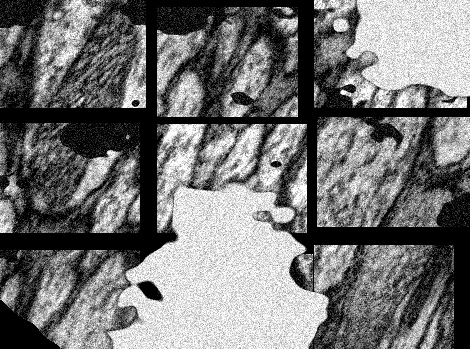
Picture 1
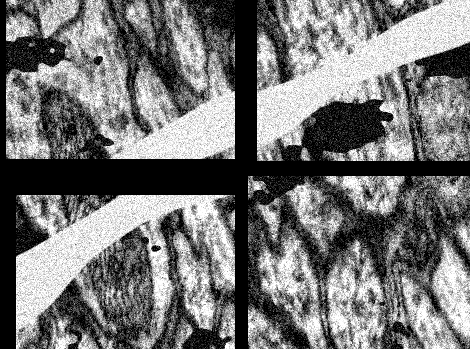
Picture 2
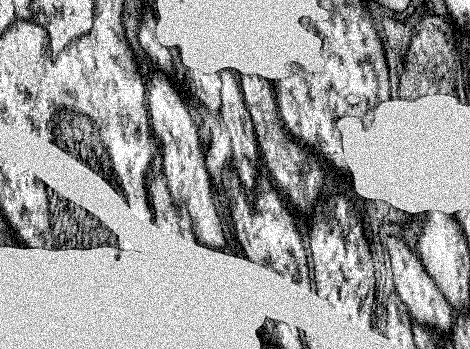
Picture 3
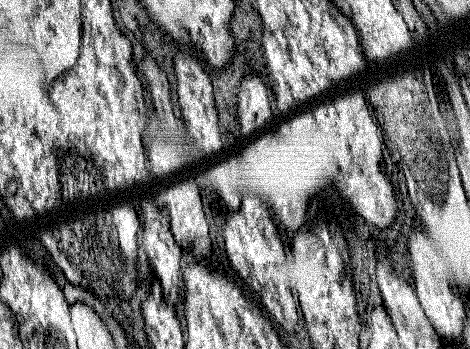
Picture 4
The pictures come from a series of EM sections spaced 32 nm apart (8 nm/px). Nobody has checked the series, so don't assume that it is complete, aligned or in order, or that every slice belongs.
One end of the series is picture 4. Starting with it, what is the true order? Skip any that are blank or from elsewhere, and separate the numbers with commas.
4, 1, 2, 3

